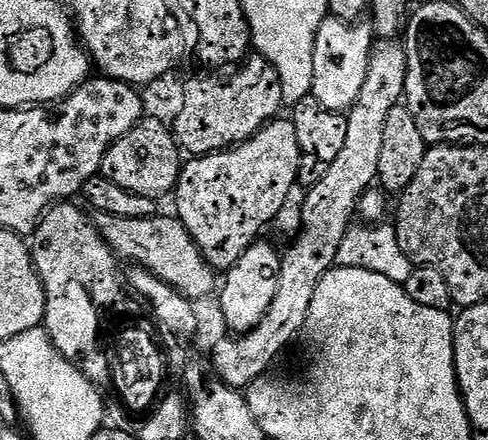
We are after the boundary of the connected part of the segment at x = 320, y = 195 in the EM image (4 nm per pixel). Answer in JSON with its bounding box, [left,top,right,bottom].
[211,39,407,391]

